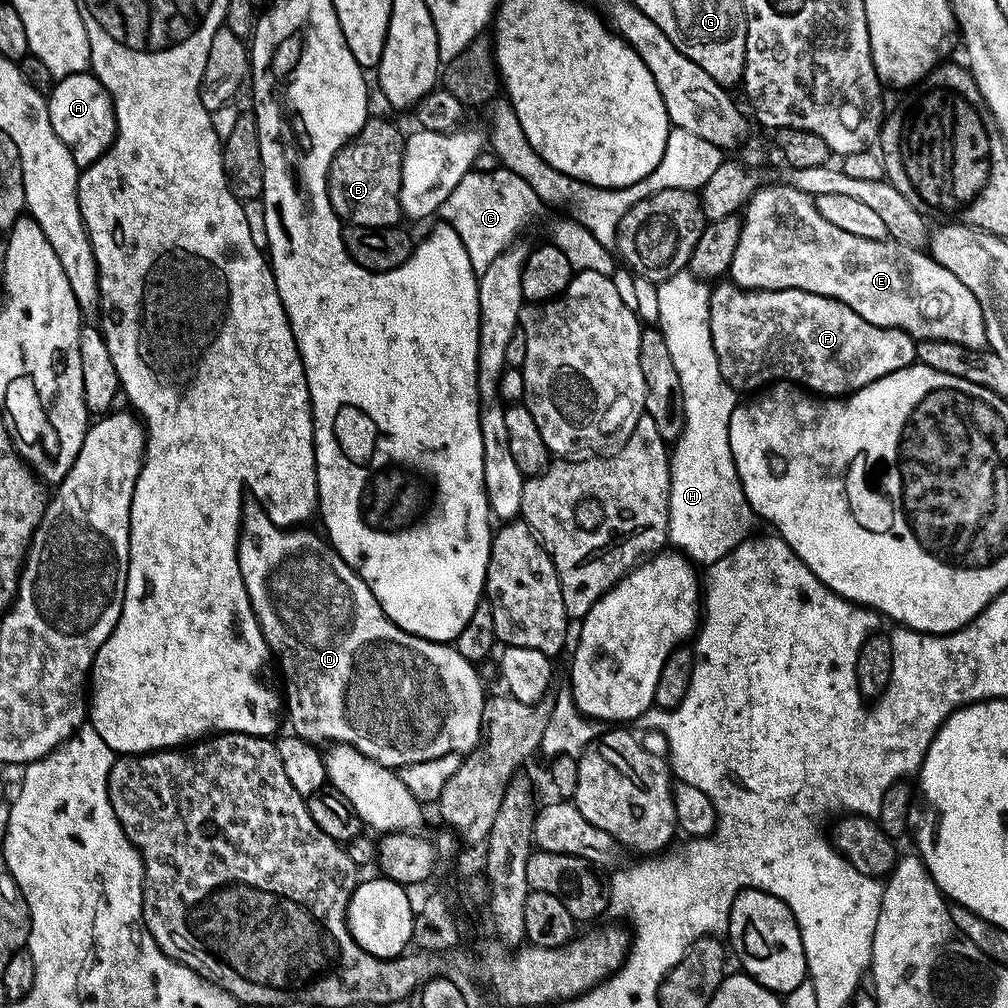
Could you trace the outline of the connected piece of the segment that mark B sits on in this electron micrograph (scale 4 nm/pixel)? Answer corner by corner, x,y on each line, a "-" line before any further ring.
365,119
362,130
348,141
328,167
328,200
341,221
367,228
391,228
402,220
400,179
405,133
388,120

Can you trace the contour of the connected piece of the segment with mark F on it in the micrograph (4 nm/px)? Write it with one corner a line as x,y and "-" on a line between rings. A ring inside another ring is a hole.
731,282
717,283
708,297
712,345
731,388
760,390
773,382
791,382
825,398
843,398
862,386
917,363
917,341
901,328
879,328
854,314
850,306
806,290
750,292

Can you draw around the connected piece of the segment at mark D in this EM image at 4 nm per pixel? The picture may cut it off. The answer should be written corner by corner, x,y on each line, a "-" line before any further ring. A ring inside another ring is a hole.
256,502
245,503
244,515
240,517
240,545
238,546
238,566
242,570
242,582
246,586
246,594
250,598
250,606
258,618
258,626
266,638
271,655
280,663
284,676
288,679
288,696
286,692
286,720
292,723
291,731
303,740
321,742
328,740
332,744
349,744
357,748
362,755
376,760
382,766
393,770
404,768
414,762
426,762
430,758
442,758
442,754
458,752
467,754
480,743
480,727
482,726
482,710
486,699
484,684
480,681
477,665
470,663
451,644
435,644
432,640
423,640
398,625
384,613
376,602
370,586
362,582
362,578
344,560
336,554
335,548
327,543
319,531
304,532
300,526
281,526
275,524
264,513
263,507

